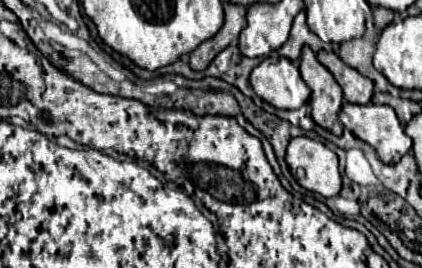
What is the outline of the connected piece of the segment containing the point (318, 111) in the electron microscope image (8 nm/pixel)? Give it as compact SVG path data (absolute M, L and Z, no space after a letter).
M302 48L300 56L300 74L302 80L310 86L310 108L312 118L318 126L330 130L332 134L342 134L342 124L338 120L338 110L342 106L342 88L334 76L318 62L316 54L310 48Z

